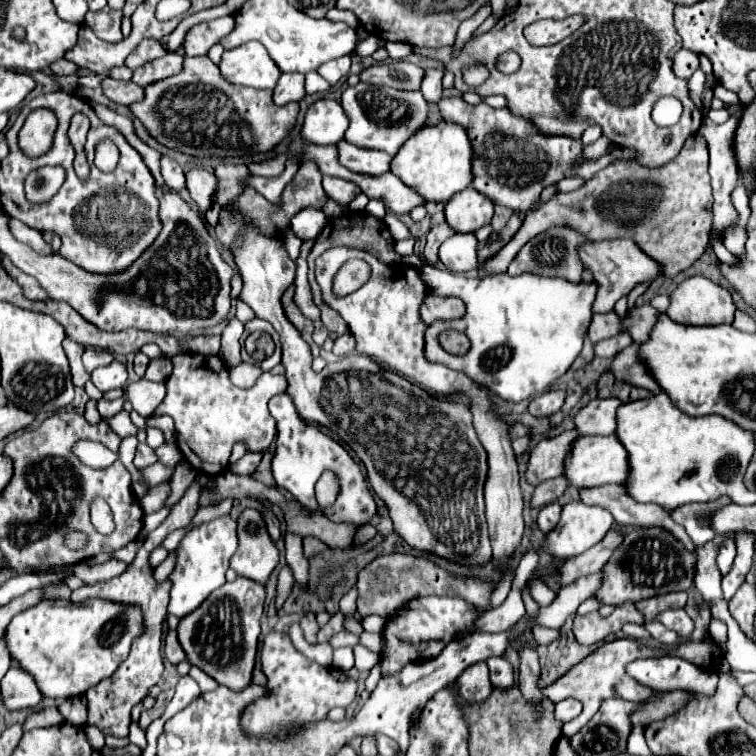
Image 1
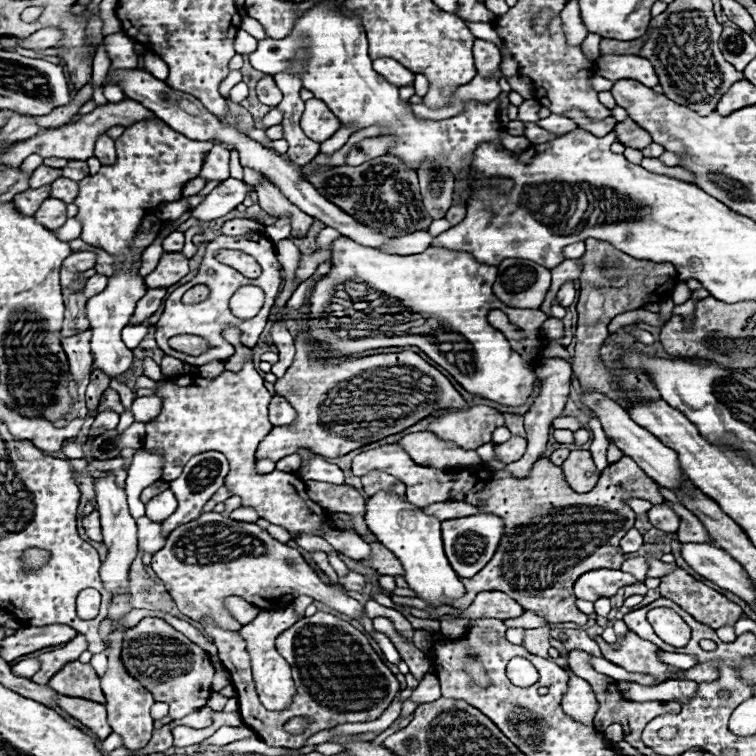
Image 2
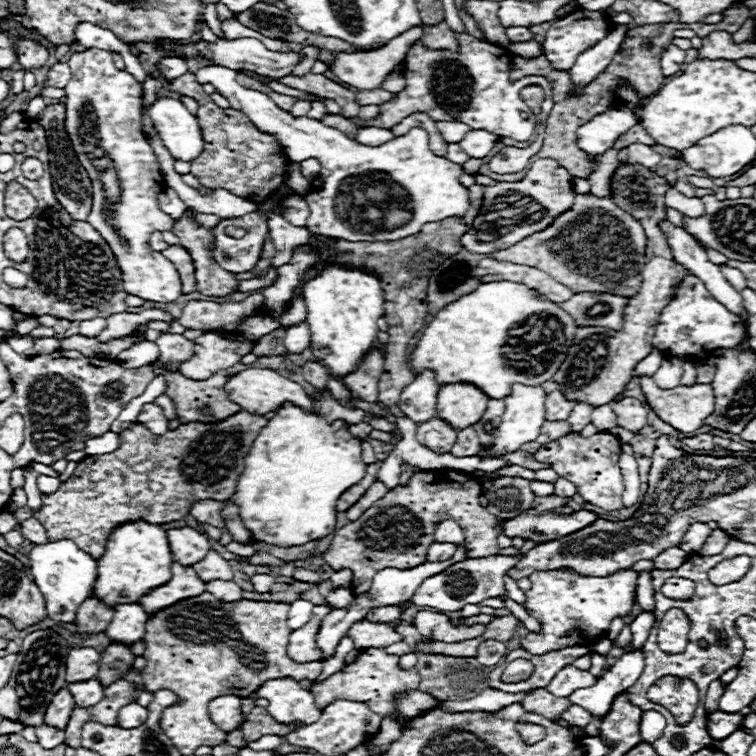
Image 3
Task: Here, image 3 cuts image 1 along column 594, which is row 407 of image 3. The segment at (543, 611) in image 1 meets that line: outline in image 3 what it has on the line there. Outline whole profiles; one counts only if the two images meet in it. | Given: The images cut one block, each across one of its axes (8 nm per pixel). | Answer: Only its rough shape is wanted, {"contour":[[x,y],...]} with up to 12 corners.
{"contour":[[576,404],[568,416],[570,432],[580,432],[590,424],[594,408]]}

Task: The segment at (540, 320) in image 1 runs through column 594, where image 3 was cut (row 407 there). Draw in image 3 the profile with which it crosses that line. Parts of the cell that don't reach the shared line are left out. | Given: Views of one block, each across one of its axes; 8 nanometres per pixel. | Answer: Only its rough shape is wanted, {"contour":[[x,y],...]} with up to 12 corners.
{"contour":[[280,408],[230,498],[254,542],[336,530],[366,472],[342,420]]}

